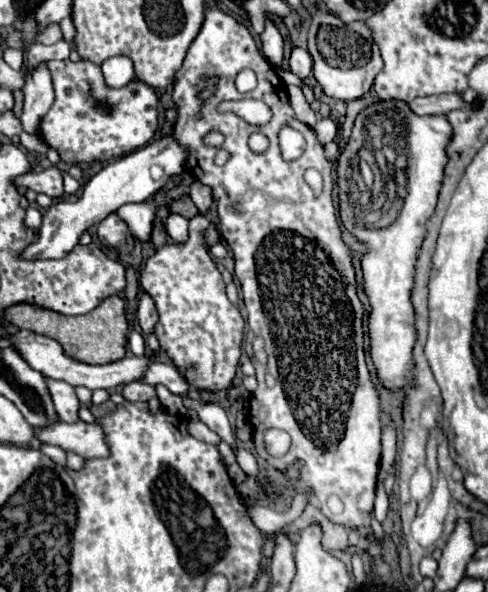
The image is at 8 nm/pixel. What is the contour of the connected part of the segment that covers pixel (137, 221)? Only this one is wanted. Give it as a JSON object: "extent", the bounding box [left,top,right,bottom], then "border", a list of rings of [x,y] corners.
{"extent":[116,172,194,240],"border":[[[186,172],[184,174],[184,182],[180,186],[174,186],[172,190],[168,190],[166,194],[158,194],[152,200],[146,202],[138,202],[138,204],[124,204],[116,210],[116,216],[120,216],[120,220],[124,220],[130,228],[130,232],[138,238],[138,240],[150,240],[150,232],[152,232],[152,220],[154,220],[154,212],[158,206],[170,204],[172,200],[188,194],[188,184],[194,178]]]}

